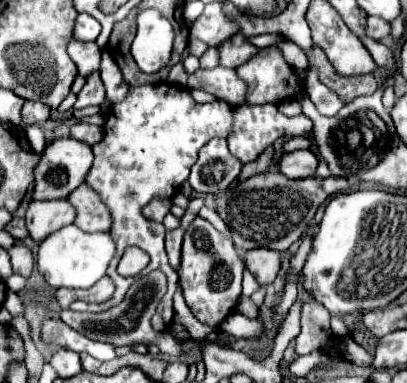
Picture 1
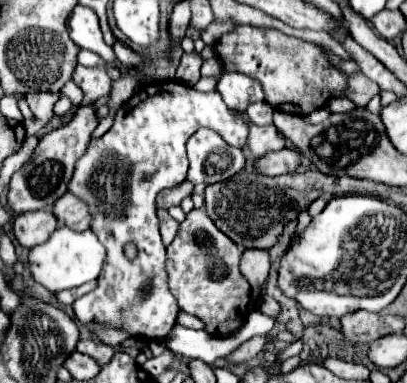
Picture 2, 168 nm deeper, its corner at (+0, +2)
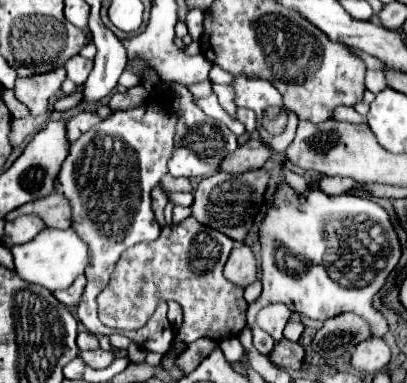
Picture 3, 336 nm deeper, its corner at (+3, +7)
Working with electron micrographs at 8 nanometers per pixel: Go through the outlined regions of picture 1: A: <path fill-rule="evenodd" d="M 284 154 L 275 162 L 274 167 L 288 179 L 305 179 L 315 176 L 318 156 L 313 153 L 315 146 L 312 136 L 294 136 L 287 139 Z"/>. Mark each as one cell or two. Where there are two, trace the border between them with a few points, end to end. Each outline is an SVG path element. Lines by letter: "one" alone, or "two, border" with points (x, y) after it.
A: two, border (311, 149), (294, 149), (284, 152)

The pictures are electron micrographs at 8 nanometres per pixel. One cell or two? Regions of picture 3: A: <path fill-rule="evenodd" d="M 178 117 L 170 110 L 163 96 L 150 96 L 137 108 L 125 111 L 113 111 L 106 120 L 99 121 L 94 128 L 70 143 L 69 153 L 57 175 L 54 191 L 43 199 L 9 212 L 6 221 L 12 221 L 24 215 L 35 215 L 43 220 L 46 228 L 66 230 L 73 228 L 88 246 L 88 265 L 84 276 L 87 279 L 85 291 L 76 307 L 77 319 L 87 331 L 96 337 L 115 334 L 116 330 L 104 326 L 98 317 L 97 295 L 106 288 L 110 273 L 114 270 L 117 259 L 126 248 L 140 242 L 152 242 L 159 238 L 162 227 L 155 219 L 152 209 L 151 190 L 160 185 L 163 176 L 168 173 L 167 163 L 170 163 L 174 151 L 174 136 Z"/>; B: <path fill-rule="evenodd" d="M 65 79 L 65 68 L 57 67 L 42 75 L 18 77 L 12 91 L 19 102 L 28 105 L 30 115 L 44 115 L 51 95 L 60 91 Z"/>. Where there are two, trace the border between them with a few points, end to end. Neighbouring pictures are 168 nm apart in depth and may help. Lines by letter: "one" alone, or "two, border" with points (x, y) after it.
A: two, border (54, 191), (56, 190), (68, 201), (71, 210), (70, 226)
B: one

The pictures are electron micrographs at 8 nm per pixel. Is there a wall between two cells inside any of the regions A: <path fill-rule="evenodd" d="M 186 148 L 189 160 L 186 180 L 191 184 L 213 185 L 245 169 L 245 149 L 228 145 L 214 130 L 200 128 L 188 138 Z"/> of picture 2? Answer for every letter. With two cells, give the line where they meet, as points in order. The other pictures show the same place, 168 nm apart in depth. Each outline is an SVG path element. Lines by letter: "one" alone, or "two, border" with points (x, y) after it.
A: one

